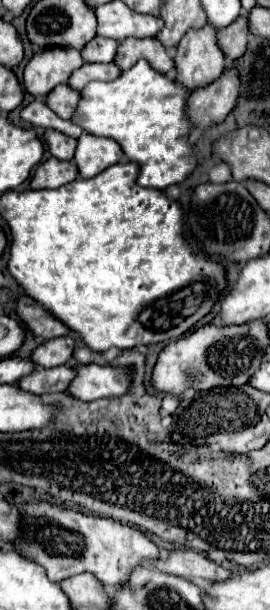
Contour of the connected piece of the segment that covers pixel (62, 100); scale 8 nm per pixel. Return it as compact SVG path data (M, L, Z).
M66 84L56 86L56 88L46 96L48 108L50 108L54 114L58 114L60 118L72 118L78 100L80 100L80 92L68 88Z

